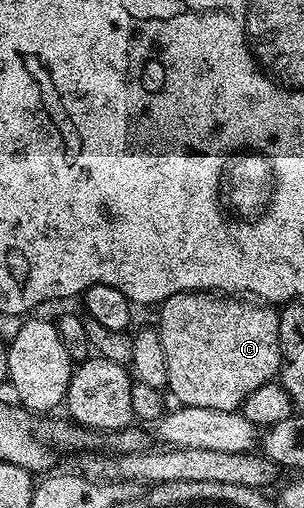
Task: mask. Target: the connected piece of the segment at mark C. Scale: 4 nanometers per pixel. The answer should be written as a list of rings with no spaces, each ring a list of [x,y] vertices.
[[[212,292],[175,294],[159,303],[158,329],[162,352],[166,354],[167,389],[181,406],[240,410],[254,388],[273,381],[280,373],[280,316],[272,304],[257,304],[236,296],[217,296]]]

